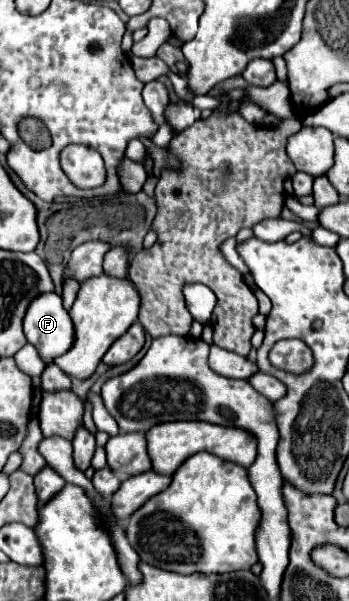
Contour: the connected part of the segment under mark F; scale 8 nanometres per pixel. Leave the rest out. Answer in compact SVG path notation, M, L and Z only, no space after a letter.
M56 293L38 295L26 311L24 333L28 343L36 345L44 363L52 363L54 357L66 353L72 347L72 321L62 307L62 297Z

